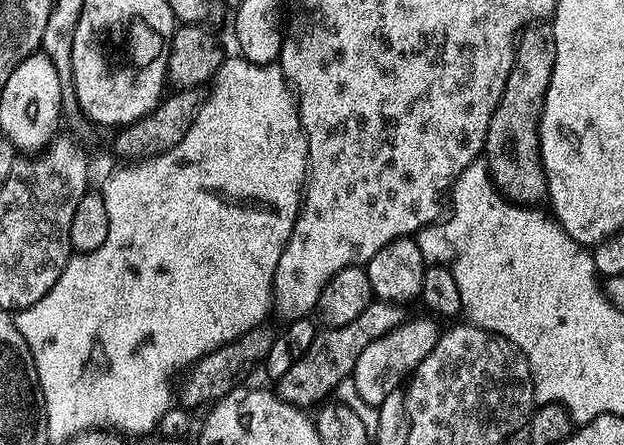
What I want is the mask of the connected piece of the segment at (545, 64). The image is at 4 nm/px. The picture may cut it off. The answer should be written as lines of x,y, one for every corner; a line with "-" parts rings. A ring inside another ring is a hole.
535,22
525,27
516,40
516,55
490,128
486,132
483,161
488,163
497,190
517,204
536,204
545,197
544,166
540,163
540,113
546,88
554,72
556,45
551,23

